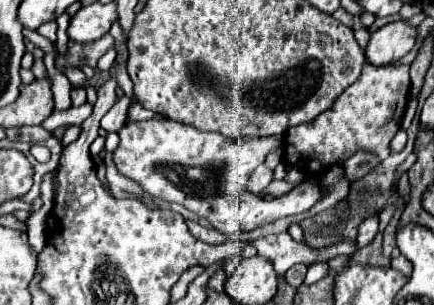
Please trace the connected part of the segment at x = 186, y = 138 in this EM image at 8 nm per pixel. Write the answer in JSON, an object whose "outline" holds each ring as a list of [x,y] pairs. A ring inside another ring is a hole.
{"outline":[[[170,118],[124,124],[118,136],[120,144],[114,152],[114,162],[120,174],[140,182],[148,194],[182,204],[198,216],[208,218],[214,229],[228,236],[254,230],[278,218],[308,212],[320,198],[324,198],[320,184],[306,184],[302,190],[291,190],[271,200],[260,200],[244,190],[248,174],[264,162],[268,152],[280,146],[280,136],[264,140],[226,140],[222,134],[198,132],[196,128],[178,124]]]}

